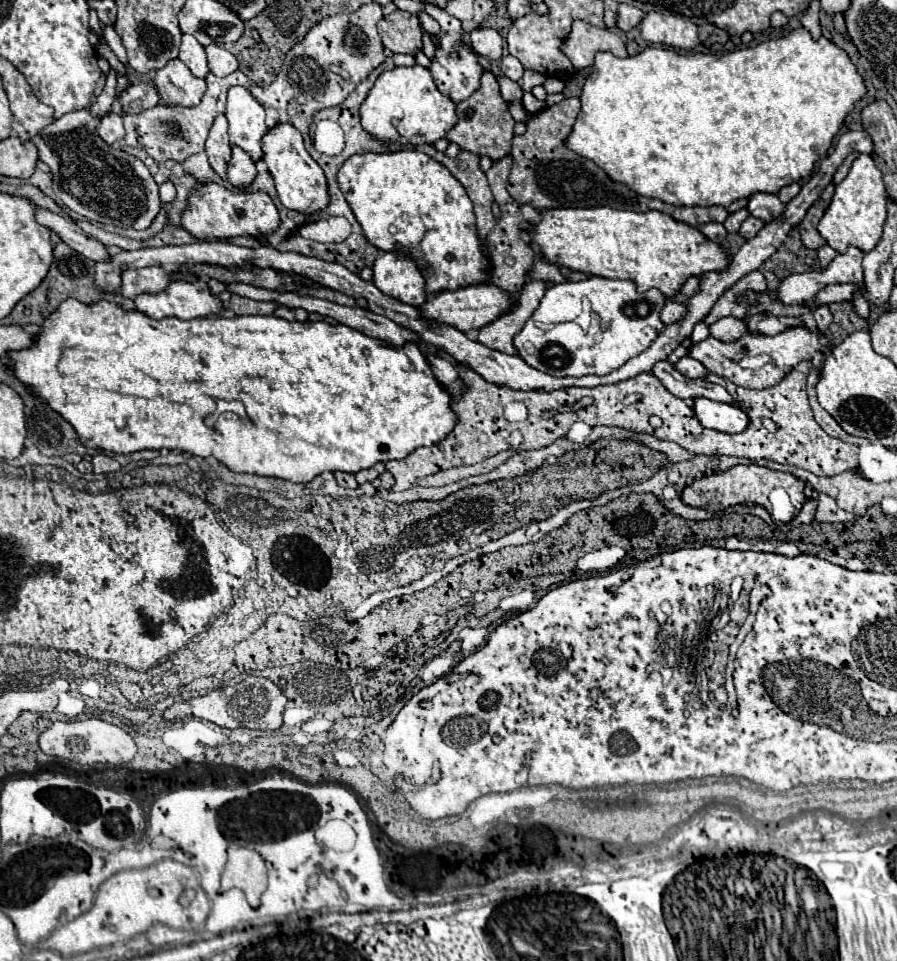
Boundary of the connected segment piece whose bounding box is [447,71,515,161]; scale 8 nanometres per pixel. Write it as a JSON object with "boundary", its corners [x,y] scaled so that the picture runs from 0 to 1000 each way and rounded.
{"boundary":[[[541,74],[536,80],[536,91],[518,105],[509,107],[509,120],[512,126],[507,132],[498,138],[498,145],[503,149],[509,149],[518,157],[527,157],[532,161],[543,161],[550,168],[563,163],[570,157],[570,145],[572,145],[572,122],[567,120],[565,107],[559,101],[556,86],[547,74]]]}

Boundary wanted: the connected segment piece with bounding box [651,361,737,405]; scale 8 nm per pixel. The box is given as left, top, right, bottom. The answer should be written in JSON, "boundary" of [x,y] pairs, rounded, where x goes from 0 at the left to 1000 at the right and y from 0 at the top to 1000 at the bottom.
{"boundary":[[[735,376],[735,380],[730,380],[730,384],[726,384],[726,388],[739,399],[739,403],[746,409],[750,409],[757,415],[788,413],[788,415],[795,415],[795,417],[822,421],[817,417],[817,413],[804,401],[795,401],[786,394],[766,394],[759,388],[755,388],[746,376]]]}

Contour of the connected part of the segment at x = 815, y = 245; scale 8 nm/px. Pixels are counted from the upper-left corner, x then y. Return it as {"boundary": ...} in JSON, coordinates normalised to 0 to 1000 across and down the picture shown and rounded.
{"boundary":[[[922,193],[920,199],[915,201],[915,205],[904,213],[904,217],[900,220],[897,228],[891,232],[891,242],[893,242],[893,251],[897,253],[897,257],[902,259],[913,259],[920,255],[920,249],[915,247],[915,242],[911,240],[911,232],[915,230],[918,222],[922,220],[924,211],[926,211],[926,205],[931,201],[931,193]]]}

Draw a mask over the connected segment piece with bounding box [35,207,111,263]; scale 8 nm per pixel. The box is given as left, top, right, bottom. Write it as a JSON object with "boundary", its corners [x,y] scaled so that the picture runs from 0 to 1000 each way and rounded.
{"boundary":[[[41,215],[39,226],[41,226],[41,232],[46,232],[46,234],[55,236],[59,242],[64,242],[86,263],[90,263],[90,265],[108,272],[108,274],[124,270],[119,257],[113,251],[97,245],[86,232],[79,232],[72,226],[66,226],[66,224],[61,224],[52,217],[46,217],[46,215]]]}

